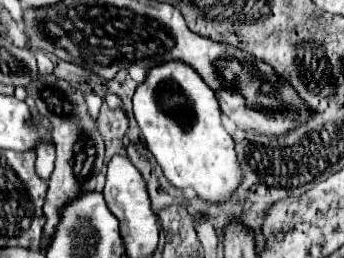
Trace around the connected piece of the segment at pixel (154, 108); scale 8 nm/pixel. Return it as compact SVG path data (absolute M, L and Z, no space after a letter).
M174 60L150 68L134 94L134 118L148 150L172 186L192 188L198 198L212 202L228 200L238 188L242 174L234 140L220 122L216 96L192 66Z

